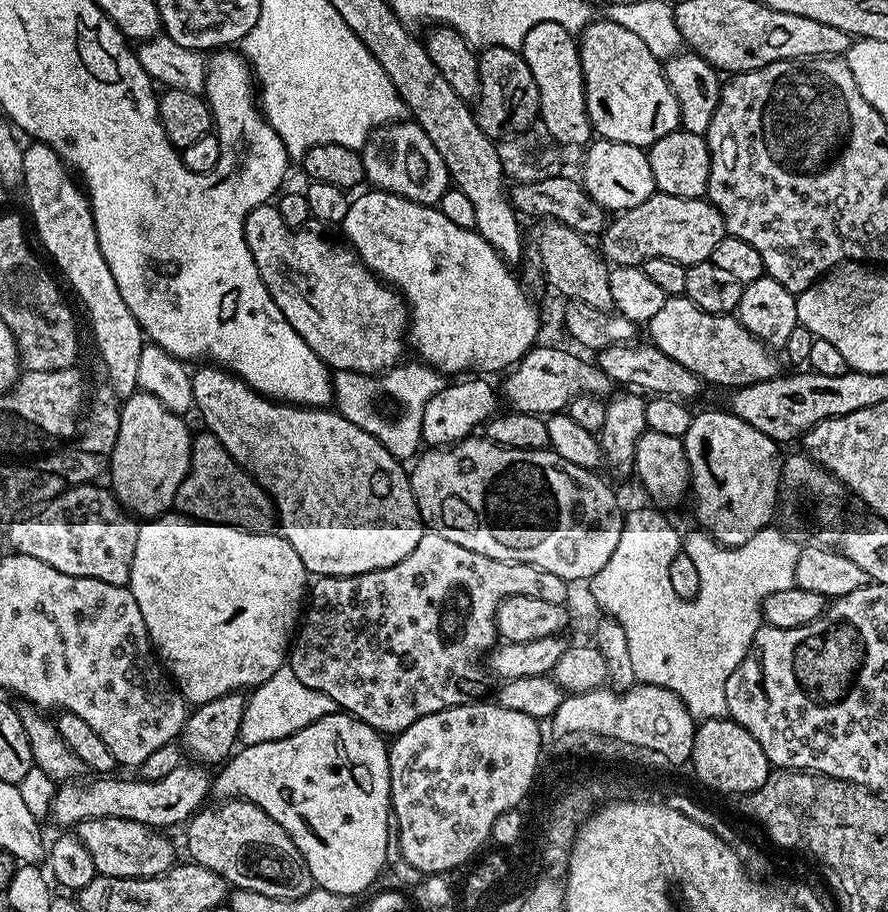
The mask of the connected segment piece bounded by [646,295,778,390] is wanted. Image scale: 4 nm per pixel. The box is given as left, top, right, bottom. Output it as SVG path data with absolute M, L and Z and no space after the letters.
M670 296L665 299L662 310L646 325L651 343L662 354L682 362L686 370L694 370L701 381L721 384L727 390L745 388L763 380L773 380L778 375L773 349L760 341L750 330L740 325L735 315L703 312L687 296Z

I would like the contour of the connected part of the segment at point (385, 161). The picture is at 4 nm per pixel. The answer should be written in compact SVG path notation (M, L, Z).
M384 122L372 129L362 149L364 175L373 189L393 192L419 204L439 205L442 194L450 187L448 167L438 154L434 142L421 130L419 124L392 124Z

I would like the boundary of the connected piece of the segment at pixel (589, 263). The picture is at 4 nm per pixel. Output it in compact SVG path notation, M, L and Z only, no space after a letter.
M544 222L540 233L536 236L536 248L540 251L538 263L544 269L544 279L553 284L568 300L586 302L586 306L594 306L594 310L613 311L610 298L610 268L603 255L595 247L592 248L587 239L579 232L570 230L564 224Z

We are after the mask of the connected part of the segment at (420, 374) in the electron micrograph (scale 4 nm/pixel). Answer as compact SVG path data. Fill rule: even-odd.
M423 362L415 363L409 368L389 368L387 372L377 376L366 372L336 372L330 380L334 396L336 392L335 411L354 422L354 426L369 432L393 458L401 462L411 461L421 451L424 407L428 405L430 398L434 398L434 394L446 387L445 377L435 368ZM384 392L404 407L404 413L397 420L387 420L382 413L376 412L376 400L382 399Z

